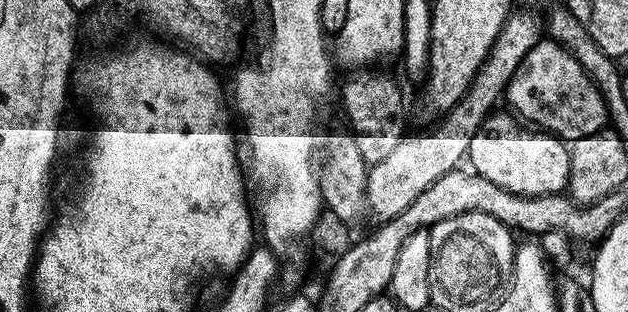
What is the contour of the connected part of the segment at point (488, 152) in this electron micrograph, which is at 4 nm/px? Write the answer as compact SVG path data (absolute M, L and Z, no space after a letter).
M511 114L508 115L489 115L480 126L480 131L474 133L474 141L470 141L466 156L467 162L472 162L469 163L471 170L515 195L561 194L567 188L570 173L569 148L565 140L549 132L521 125Z

